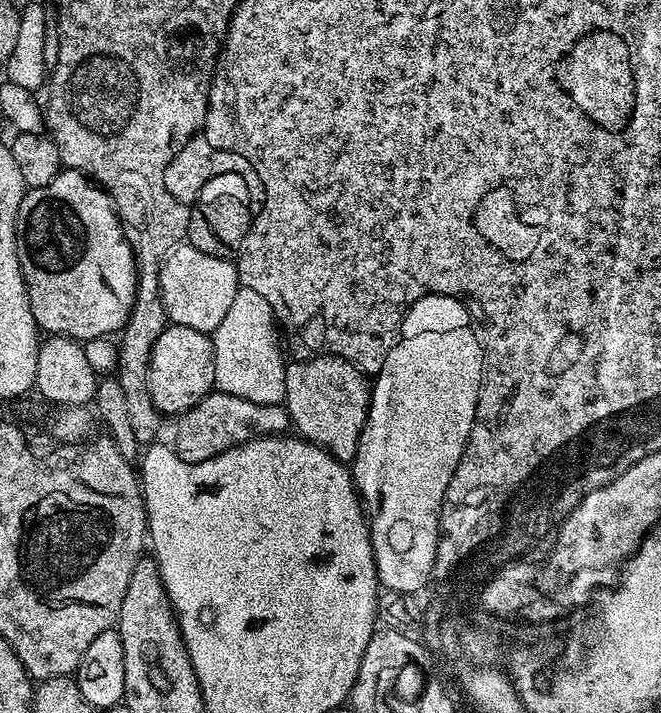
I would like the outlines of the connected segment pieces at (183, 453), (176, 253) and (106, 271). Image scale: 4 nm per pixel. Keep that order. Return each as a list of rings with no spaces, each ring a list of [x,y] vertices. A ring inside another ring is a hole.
[[[219,390],[209,392],[208,396],[199,400],[193,408],[181,412],[175,424],[174,451],[187,464],[206,462],[230,450],[235,444],[257,440],[260,436],[279,436],[287,433],[290,428],[288,411],[283,403],[250,402],[250,398],[238,398],[234,394]]]
[[[190,243],[177,244],[169,256],[160,264],[160,297],[169,321],[178,326],[190,326],[209,334],[222,326],[230,305],[234,303],[234,294],[242,287],[240,275],[232,260],[223,260],[214,254],[202,254]]]
[[[62,170],[54,178],[54,182],[41,188],[27,189],[16,215],[16,249],[18,250],[18,266],[22,270],[22,278],[26,282],[26,294],[30,298],[30,310],[36,319],[36,327],[40,329],[41,333],[70,336],[74,340],[85,342],[100,337],[111,337],[111,332],[116,334],[123,329],[128,315],[132,313],[132,303],[136,300],[136,274],[138,271],[136,254],[126,235],[125,225],[114,207],[111,195],[101,185],[93,182],[82,172]]]

